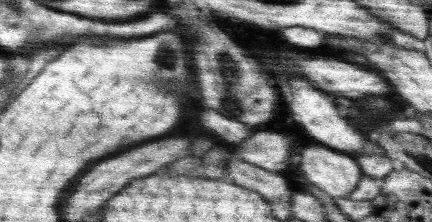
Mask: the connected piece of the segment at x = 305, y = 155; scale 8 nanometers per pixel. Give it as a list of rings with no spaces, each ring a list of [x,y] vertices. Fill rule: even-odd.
[[[308,141],[298,153],[297,171],[333,198],[352,194],[363,178],[355,157]]]

